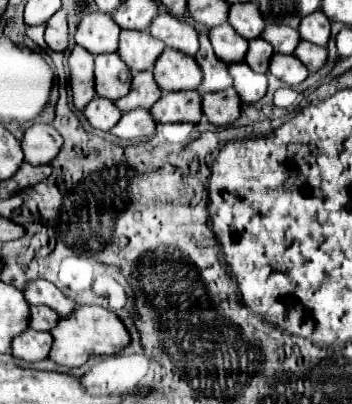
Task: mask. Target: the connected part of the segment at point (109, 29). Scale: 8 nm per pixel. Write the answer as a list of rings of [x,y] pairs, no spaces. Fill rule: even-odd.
[[[91,12],[79,22],[75,32],[75,42],[89,50],[91,54],[111,54],[117,52],[121,28],[113,22],[109,14]]]

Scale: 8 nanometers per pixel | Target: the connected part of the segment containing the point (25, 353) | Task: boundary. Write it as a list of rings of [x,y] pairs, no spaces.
[[[27,328],[25,332],[21,332],[21,336],[13,338],[11,354],[25,362],[39,362],[47,358],[51,344],[53,344],[53,338],[49,332],[37,332]]]

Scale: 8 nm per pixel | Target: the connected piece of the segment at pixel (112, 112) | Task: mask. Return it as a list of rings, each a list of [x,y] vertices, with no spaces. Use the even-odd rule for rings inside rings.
[[[99,96],[93,98],[85,106],[83,114],[85,114],[85,118],[89,120],[89,124],[93,128],[103,130],[103,132],[111,130],[119,122],[119,118],[121,118],[121,110],[117,110],[117,106],[111,100],[105,100],[105,98],[99,98]]]

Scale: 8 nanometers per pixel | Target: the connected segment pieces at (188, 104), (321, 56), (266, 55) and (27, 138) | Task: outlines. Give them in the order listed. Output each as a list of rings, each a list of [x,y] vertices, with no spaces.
[[[167,92],[151,108],[157,124],[165,122],[191,122],[197,124],[203,116],[201,96],[197,92]]]
[[[301,40],[293,50],[293,56],[297,56],[305,64],[305,68],[309,68],[309,72],[319,72],[327,60],[327,48]]]
[[[253,38],[253,40],[249,40],[249,50],[247,50],[247,54],[245,54],[245,62],[247,62],[255,72],[265,74],[265,72],[269,70],[271,54],[273,54],[271,44],[267,44],[267,42],[261,40],[261,38]]]
[[[33,124],[25,130],[21,148],[25,152],[25,162],[33,166],[49,164],[53,156],[57,156],[59,148],[63,144],[63,138],[57,134],[57,130],[51,124]]]

